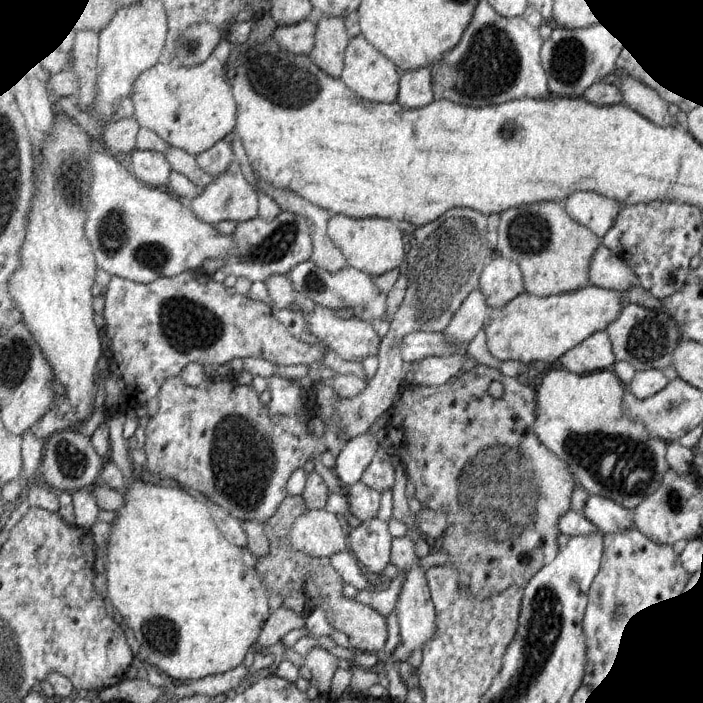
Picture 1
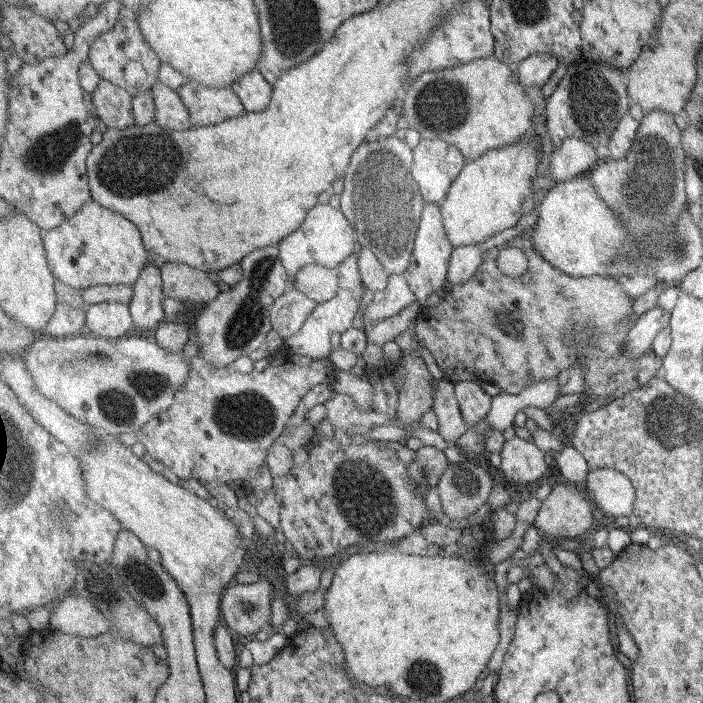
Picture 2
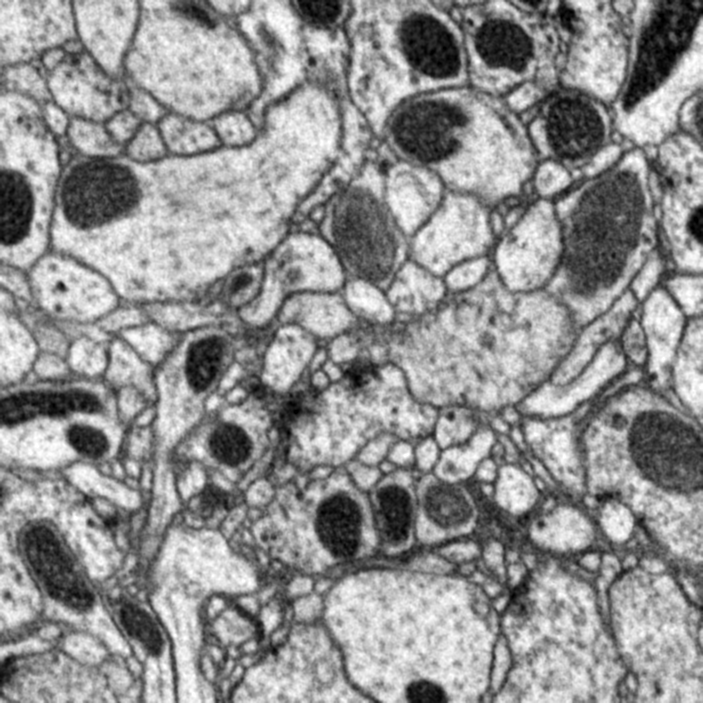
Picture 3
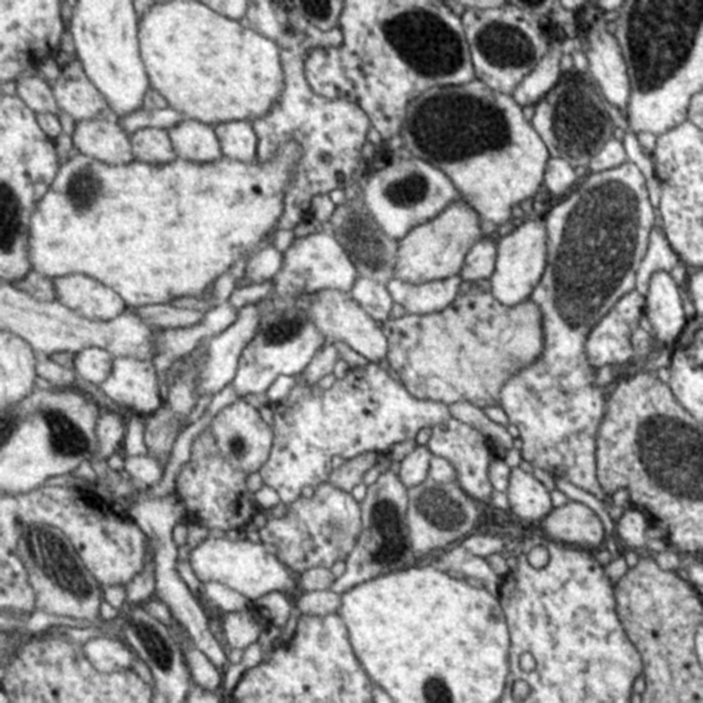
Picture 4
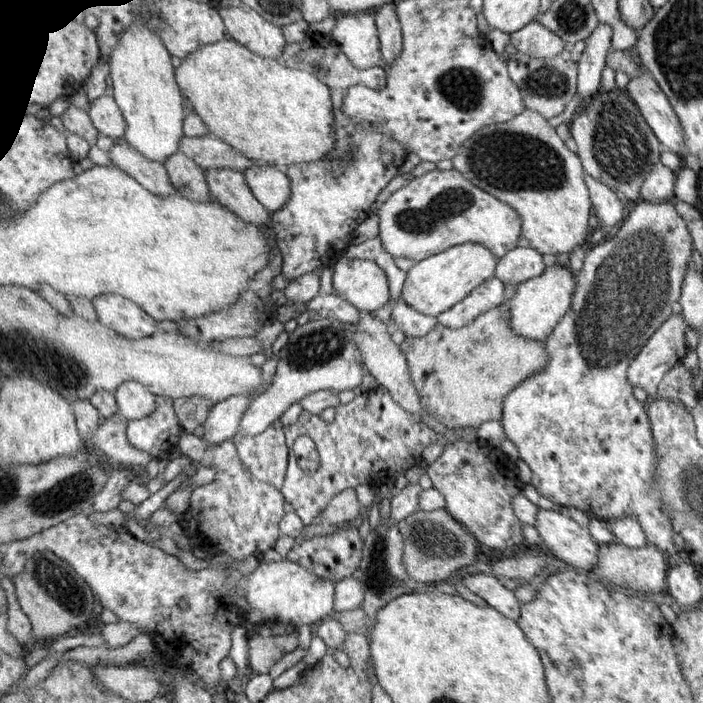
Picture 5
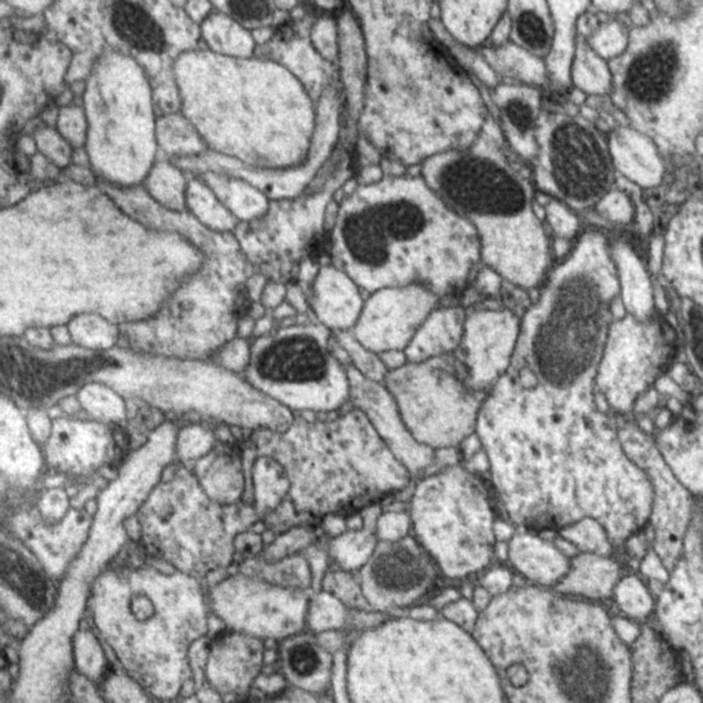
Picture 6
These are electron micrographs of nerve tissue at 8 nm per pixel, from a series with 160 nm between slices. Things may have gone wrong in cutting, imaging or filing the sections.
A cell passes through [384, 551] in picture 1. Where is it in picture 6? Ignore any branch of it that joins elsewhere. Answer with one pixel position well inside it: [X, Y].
[542, 561]

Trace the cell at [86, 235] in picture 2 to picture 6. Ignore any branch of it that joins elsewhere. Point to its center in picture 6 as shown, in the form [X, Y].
[94, 332]

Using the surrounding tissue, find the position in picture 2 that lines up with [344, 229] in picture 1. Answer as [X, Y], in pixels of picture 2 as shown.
[291, 243]

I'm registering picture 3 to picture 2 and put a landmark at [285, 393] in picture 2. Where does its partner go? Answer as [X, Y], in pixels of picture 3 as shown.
[259, 417]

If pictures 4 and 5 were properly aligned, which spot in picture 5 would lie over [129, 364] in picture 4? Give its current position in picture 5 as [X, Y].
[161, 394]

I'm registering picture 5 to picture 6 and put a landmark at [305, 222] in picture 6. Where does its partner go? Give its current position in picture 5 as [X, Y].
[343, 212]

